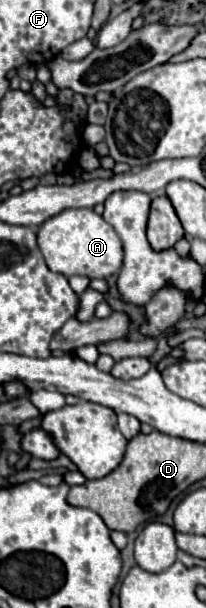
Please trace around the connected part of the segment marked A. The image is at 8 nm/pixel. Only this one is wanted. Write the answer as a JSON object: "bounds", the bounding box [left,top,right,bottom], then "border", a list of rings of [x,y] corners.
{"bounds":[36,208,122,278],"border":[[[90,208],[62,210],[48,218],[38,228],[36,242],[46,266],[64,276],[80,274],[88,278],[110,278],[122,266],[122,242],[118,242],[118,234],[114,234],[114,228]]]}

